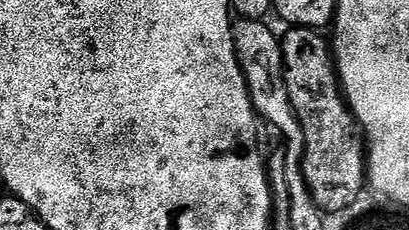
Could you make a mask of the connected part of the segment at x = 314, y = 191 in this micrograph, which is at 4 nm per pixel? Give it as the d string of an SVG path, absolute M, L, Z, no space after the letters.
M297 27L291 28L289 30L290 34L283 36L281 38L282 49L283 49L283 71L285 73L286 83L288 87L288 99L291 100L292 107L294 108L294 113L297 115L300 123L300 127L304 131L304 143L306 144L306 150L304 151L302 174L306 180L306 185L310 189L310 194L314 196L315 203L318 204L319 209L329 213L338 213L342 209L349 207L354 201L359 200L363 195L362 185L367 184L366 179L366 147L364 144L364 134L359 126L359 123L354 114L350 112L350 106L346 104L345 96L340 88L340 82L338 79L337 72L334 68L334 54L332 52L332 45L329 40L326 41L322 38L323 34L321 32L312 29L300 29Z

